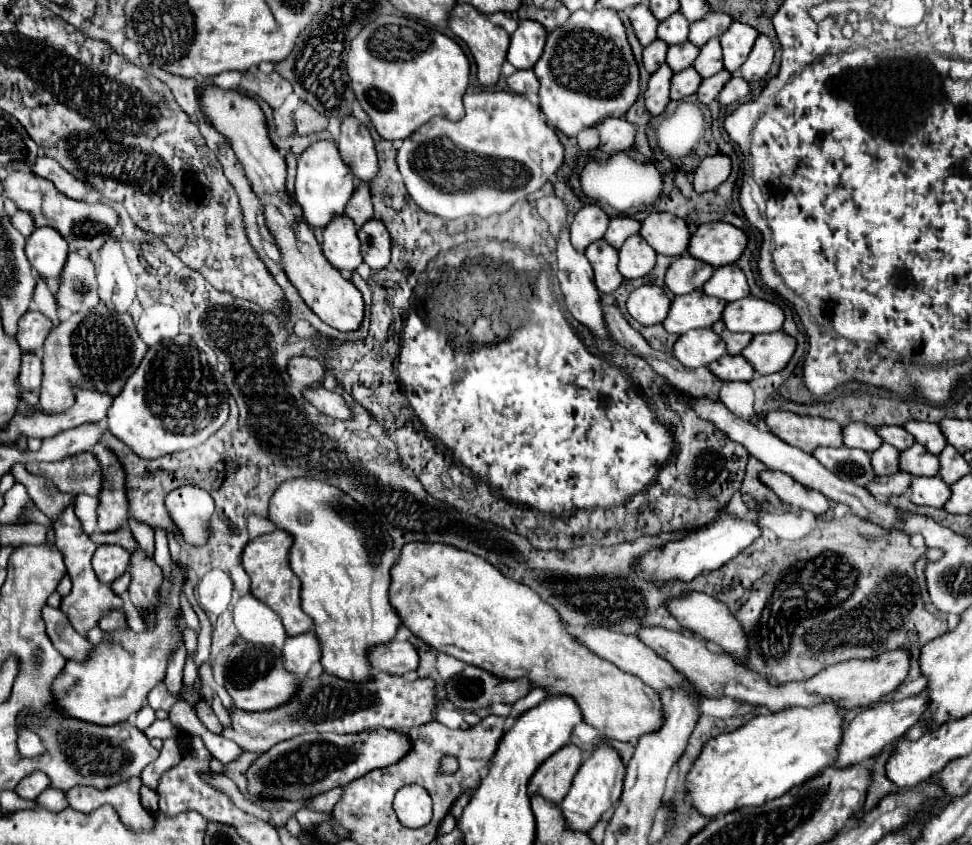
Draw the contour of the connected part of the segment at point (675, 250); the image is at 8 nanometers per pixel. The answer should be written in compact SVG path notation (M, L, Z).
M651 212L641 222L639 236L657 254L683 256L683 254L687 254L687 244L689 244L691 232L683 218L677 218L667 212Z

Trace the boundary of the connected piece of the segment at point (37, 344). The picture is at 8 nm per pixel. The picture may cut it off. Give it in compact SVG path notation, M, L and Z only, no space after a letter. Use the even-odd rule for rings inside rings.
M25 312L19 320L15 340L23 352L39 352L51 328L53 328L51 320L41 312Z

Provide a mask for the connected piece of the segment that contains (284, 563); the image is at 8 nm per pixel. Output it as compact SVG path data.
M281 528L263 534L255 540L251 540L243 554L241 554L241 564L245 568L245 572L251 578L251 592L257 600L261 600L263 604L267 604L283 622L285 632L289 636L299 636L311 630L313 620L303 614L301 610L301 582L295 576L295 572L289 566L289 550L293 546L293 536L289 532L283 532Z

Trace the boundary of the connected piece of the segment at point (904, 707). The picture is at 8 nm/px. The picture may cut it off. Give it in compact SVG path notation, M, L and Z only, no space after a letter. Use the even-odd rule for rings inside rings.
M915 694L907 696L903 700L885 700L879 702L873 708L867 708L855 716L853 722L847 724L843 732L843 744L839 746L839 756L835 760L837 768L847 768L851 764L859 764L863 760L875 758L879 752L883 752L887 746L897 742L913 724L921 722L925 710L929 706L927 694Z

